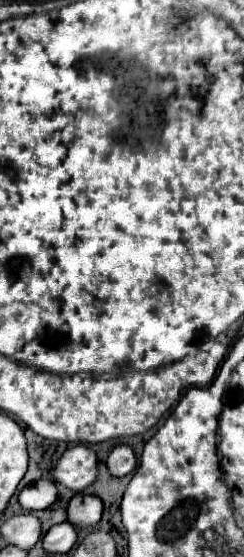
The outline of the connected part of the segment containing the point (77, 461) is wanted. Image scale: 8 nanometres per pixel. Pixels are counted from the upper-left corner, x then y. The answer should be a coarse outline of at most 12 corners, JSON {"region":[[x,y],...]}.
{"region":[[85,445],[67,449],[55,481],[75,493],[97,479],[97,455]]}

